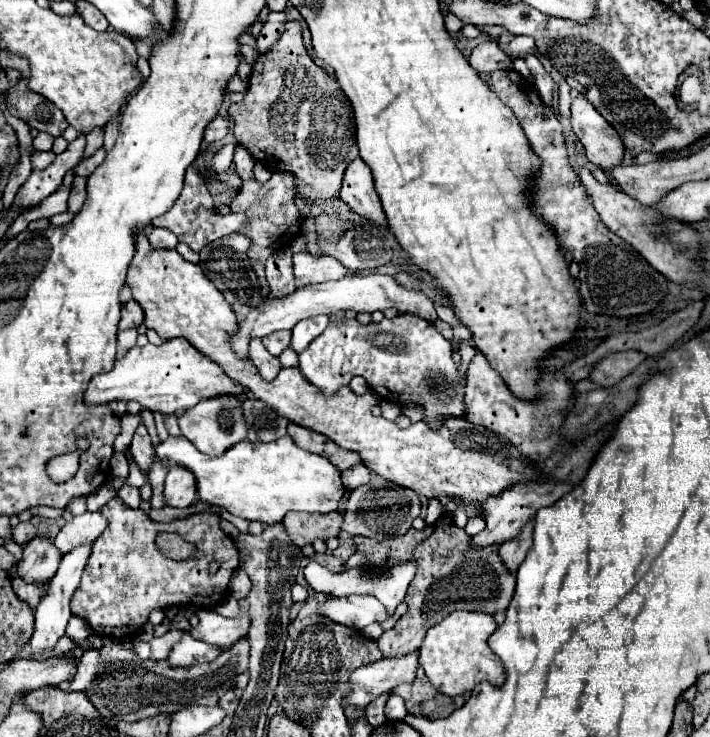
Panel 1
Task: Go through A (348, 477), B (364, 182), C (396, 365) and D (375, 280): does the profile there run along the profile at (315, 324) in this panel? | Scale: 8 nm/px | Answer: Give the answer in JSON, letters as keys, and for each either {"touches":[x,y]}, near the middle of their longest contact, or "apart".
{"A":"apart","B":"apart","C":{"touches":[317,335]},"D":{"touches":[309,317]}}

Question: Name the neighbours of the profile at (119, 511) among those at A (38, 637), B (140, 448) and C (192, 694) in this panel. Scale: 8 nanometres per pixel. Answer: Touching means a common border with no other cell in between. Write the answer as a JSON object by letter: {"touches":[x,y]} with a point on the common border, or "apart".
{"A":{"touches":[80,578]},"B":"apart","C":{"touches":[116,639]}}

